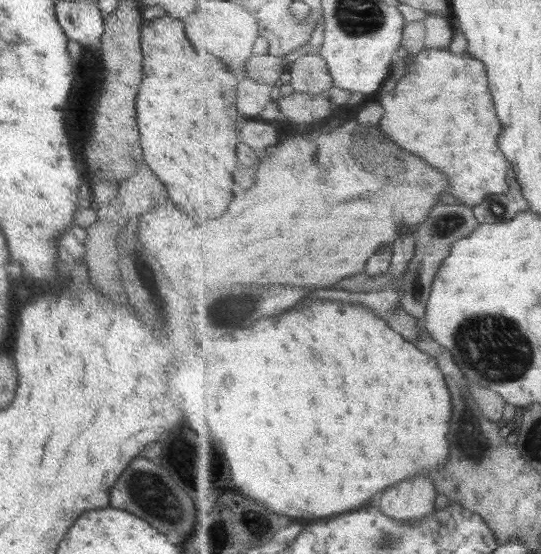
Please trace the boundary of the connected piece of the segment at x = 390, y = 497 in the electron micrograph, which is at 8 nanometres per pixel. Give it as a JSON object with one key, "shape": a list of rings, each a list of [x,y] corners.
{"shape":[[[420,474],[385,492],[381,510],[391,518],[414,524],[436,511],[435,496],[437,491],[433,477]]]}

